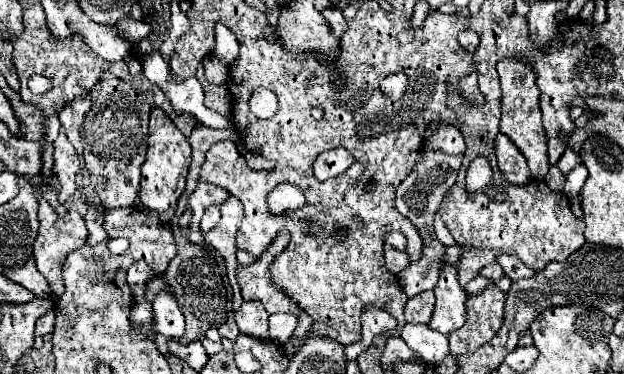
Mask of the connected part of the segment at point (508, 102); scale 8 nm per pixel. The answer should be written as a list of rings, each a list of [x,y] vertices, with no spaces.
[[[507,58],[499,62],[499,76],[503,86],[503,106],[501,106],[501,132],[507,134],[513,144],[523,152],[527,158],[529,170],[533,178],[545,178],[549,170],[547,158],[547,134],[541,124],[541,108],[539,108],[539,88],[535,84],[535,70],[531,64],[519,58]]]

